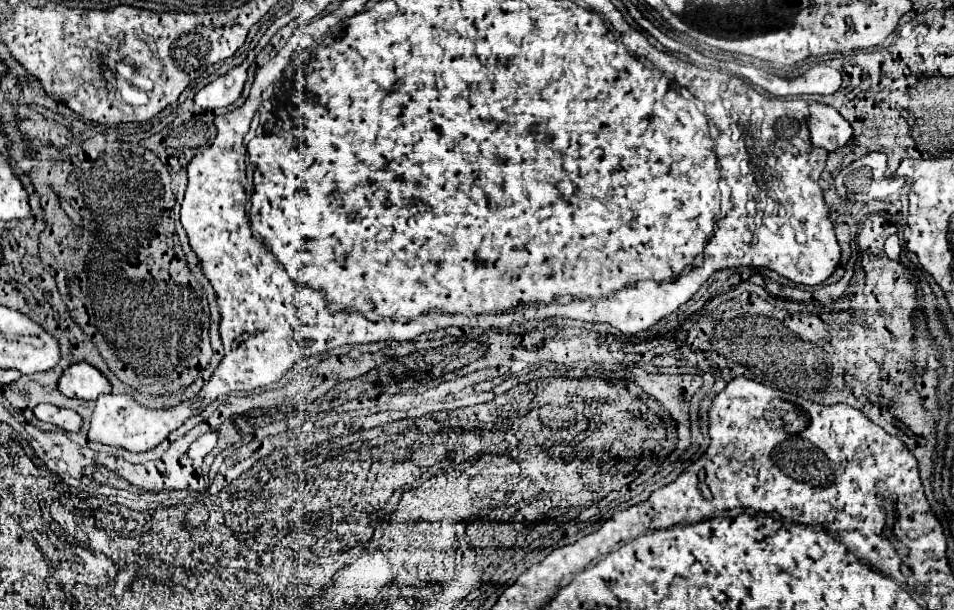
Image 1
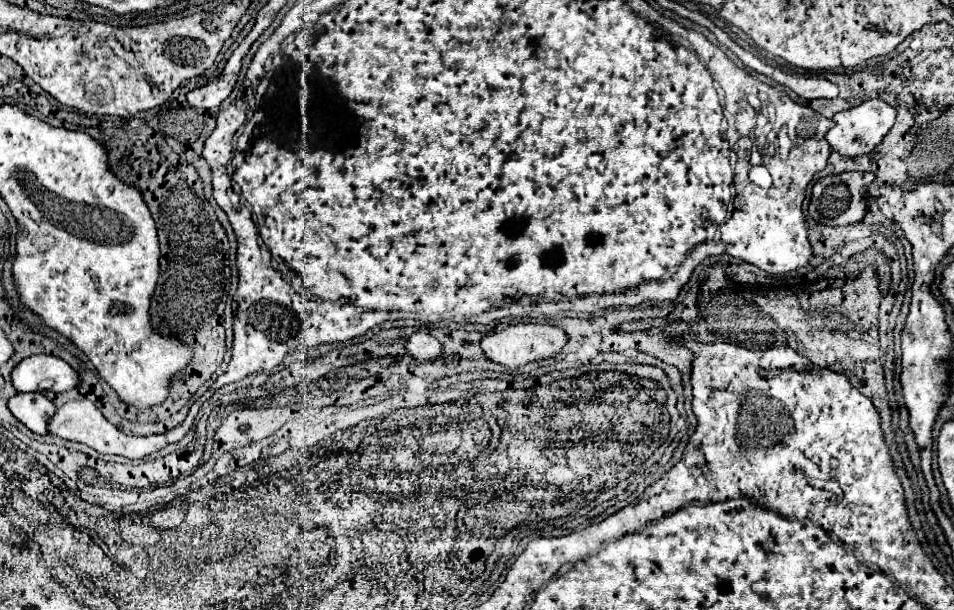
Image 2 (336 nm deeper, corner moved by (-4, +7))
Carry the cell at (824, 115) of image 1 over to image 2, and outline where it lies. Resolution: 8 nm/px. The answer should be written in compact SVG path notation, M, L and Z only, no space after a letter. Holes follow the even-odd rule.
M867 100L867 102L851 108L851 110L837 112L833 116L835 126L825 134L825 138L831 144L831 148L843 156L869 154L883 140L883 136L891 130L891 126L895 122L895 114L897 112L889 104L885 104L883 100Z

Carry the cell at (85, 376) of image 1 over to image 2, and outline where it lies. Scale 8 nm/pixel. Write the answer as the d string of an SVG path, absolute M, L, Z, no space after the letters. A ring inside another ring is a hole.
M47 354L25 358L13 370L11 378L13 378L13 386L19 392L39 392L41 382L45 378L55 380L55 386L51 388L53 392L67 392L81 386L81 376L65 360Z

